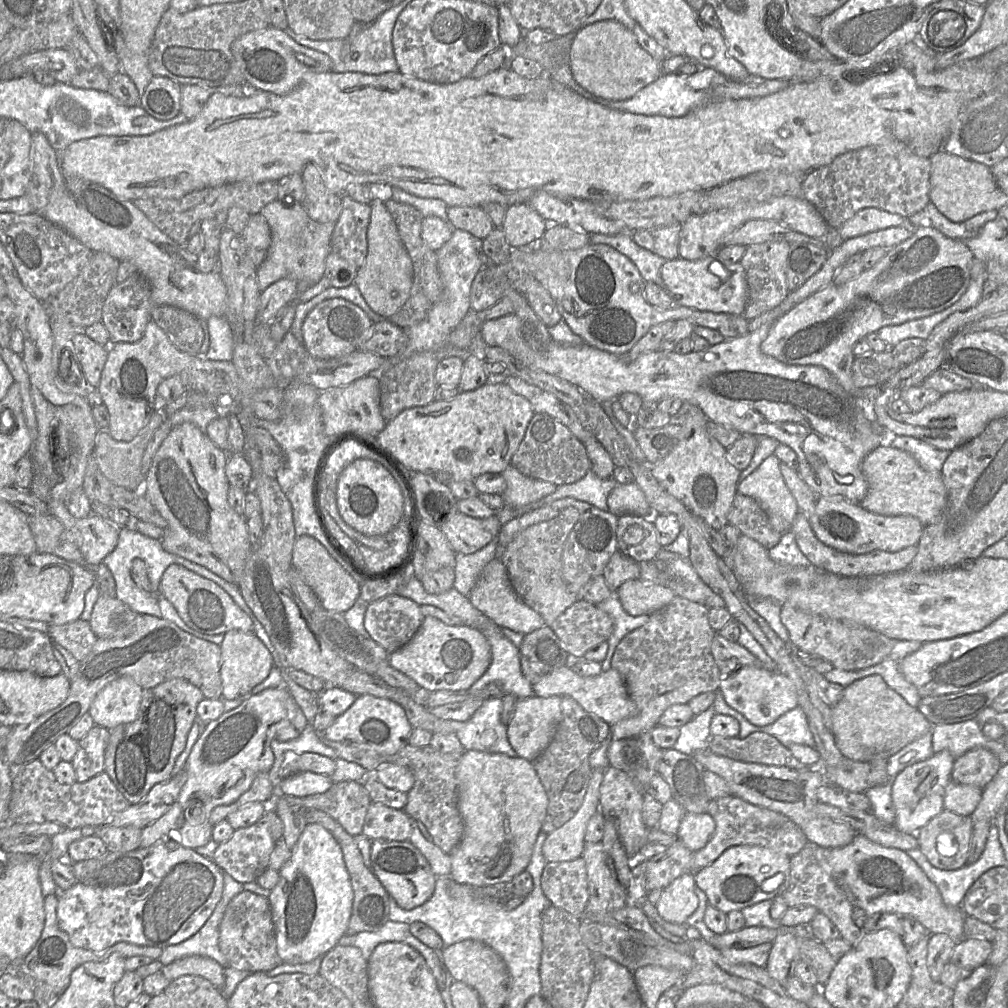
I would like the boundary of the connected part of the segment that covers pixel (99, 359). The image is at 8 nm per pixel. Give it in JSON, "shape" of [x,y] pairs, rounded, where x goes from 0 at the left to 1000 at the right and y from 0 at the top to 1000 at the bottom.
{"shape":[[[81,328],[72,333],[70,342],[73,345],[74,355],[85,381],[95,387],[106,356],[107,345],[98,342]]]}

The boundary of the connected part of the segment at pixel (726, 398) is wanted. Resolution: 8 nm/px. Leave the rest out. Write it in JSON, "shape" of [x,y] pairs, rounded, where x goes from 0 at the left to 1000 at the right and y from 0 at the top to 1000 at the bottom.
{"shape":[[[511,312],[481,319],[476,325],[476,332],[483,342],[500,346],[515,360],[528,367],[537,367],[569,381],[595,401],[611,398],[621,389],[636,394],[636,406],[651,404],[655,397],[671,394],[678,399],[691,402],[702,417],[720,425],[732,427],[735,431],[768,435],[790,449],[793,459],[791,468],[803,483],[817,492],[833,491],[843,499],[852,501],[861,487],[861,480],[854,466],[855,457],[866,445],[876,441],[876,437],[884,431],[873,425],[869,418],[859,415],[848,395],[817,364],[782,362],[758,351],[754,343],[765,323],[766,320],[759,320],[736,334],[718,337],[695,348],[673,351],[669,348],[652,347],[639,350],[629,357],[618,357],[582,340],[561,342],[548,338],[540,348],[531,348],[516,333],[516,318]]]}

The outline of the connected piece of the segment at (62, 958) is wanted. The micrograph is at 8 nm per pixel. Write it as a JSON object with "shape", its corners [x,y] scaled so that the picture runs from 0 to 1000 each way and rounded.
{"shape":[[[57,887],[48,888],[44,892],[45,917],[41,929],[33,941],[22,952],[19,958],[21,967],[28,967],[36,972],[49,977],[55,987],[61,987],[68,978],[71,964],[79,957],[86,954],[99,954],[111,946],[118,946],[122,950],[131,948],[145,948],[157,952],[162,941],[150,938],[138,938],[125,935],[116,936],[104,943],[90,943],[73,938],[67,928],[61,923],[57,910],[58,889]]]}

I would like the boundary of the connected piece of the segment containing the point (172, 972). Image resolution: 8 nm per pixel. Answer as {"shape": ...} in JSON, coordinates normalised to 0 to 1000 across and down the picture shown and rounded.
{"shape":[[[195,947],[183,949],[160,961],[162,967],[170,974],[181,968],[198,968],[207,972],[218,983],[223,977],[222,963],[215,953]]]}

